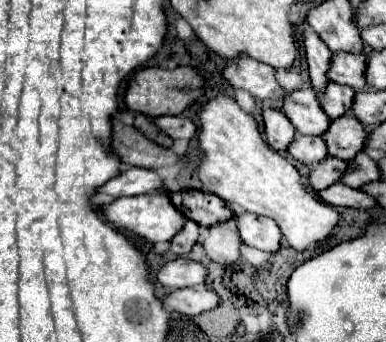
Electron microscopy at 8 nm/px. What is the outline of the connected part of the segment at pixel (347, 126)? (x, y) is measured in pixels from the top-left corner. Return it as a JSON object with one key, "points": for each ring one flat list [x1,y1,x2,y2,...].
{"points":[[343,115,339,119,333,119,327,133,323,135,329,155,351,161,357,153,365,149,365,139,369,131,363,127,363,123,353,115]]}

